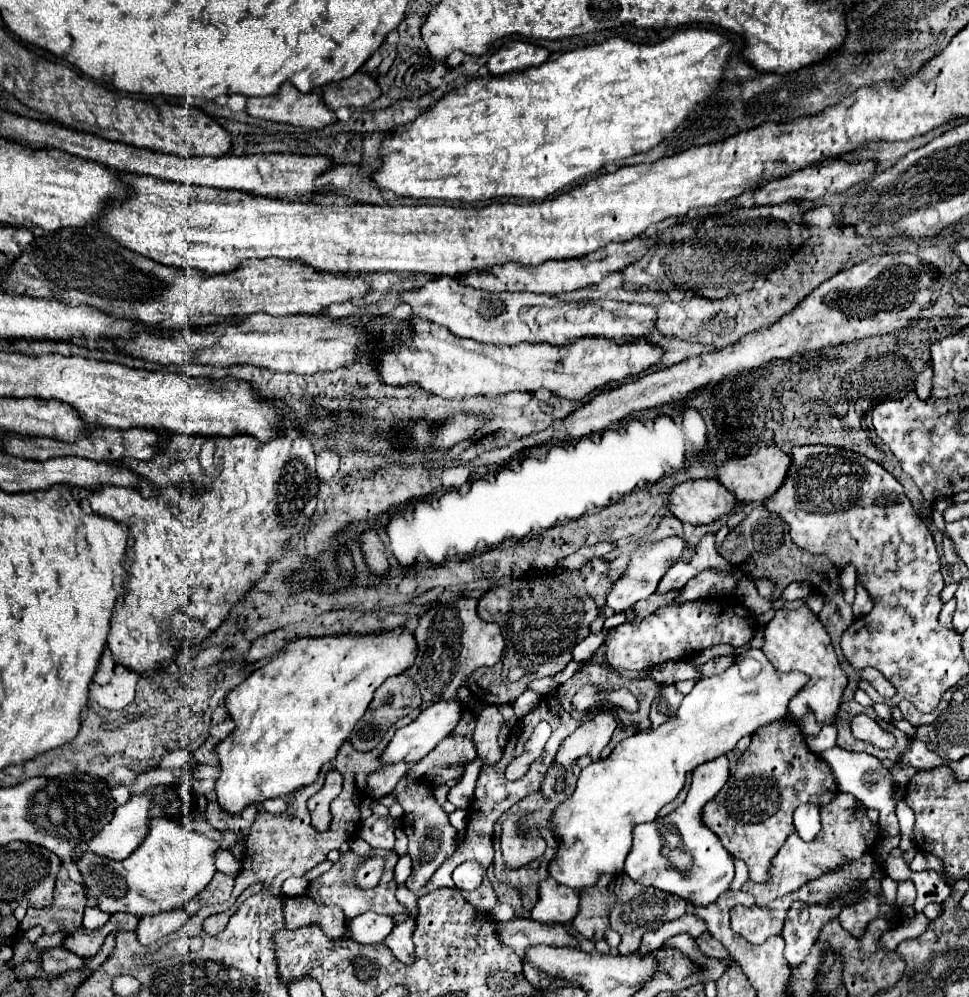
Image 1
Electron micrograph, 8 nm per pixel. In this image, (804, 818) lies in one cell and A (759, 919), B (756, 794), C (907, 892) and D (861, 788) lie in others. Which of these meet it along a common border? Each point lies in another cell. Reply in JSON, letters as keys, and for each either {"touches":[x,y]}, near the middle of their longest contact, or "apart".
{"A":"apart","B":{"touches":[795,810]},"C":"apart","D":"apart"}

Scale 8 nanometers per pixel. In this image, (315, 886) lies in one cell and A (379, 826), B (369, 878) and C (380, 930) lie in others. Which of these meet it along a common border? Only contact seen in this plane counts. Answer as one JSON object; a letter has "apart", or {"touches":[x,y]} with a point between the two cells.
{"A":{"touches":[383,849]},"B":{"touches":[380,875]},"C":{"touches":[375,913]}}

